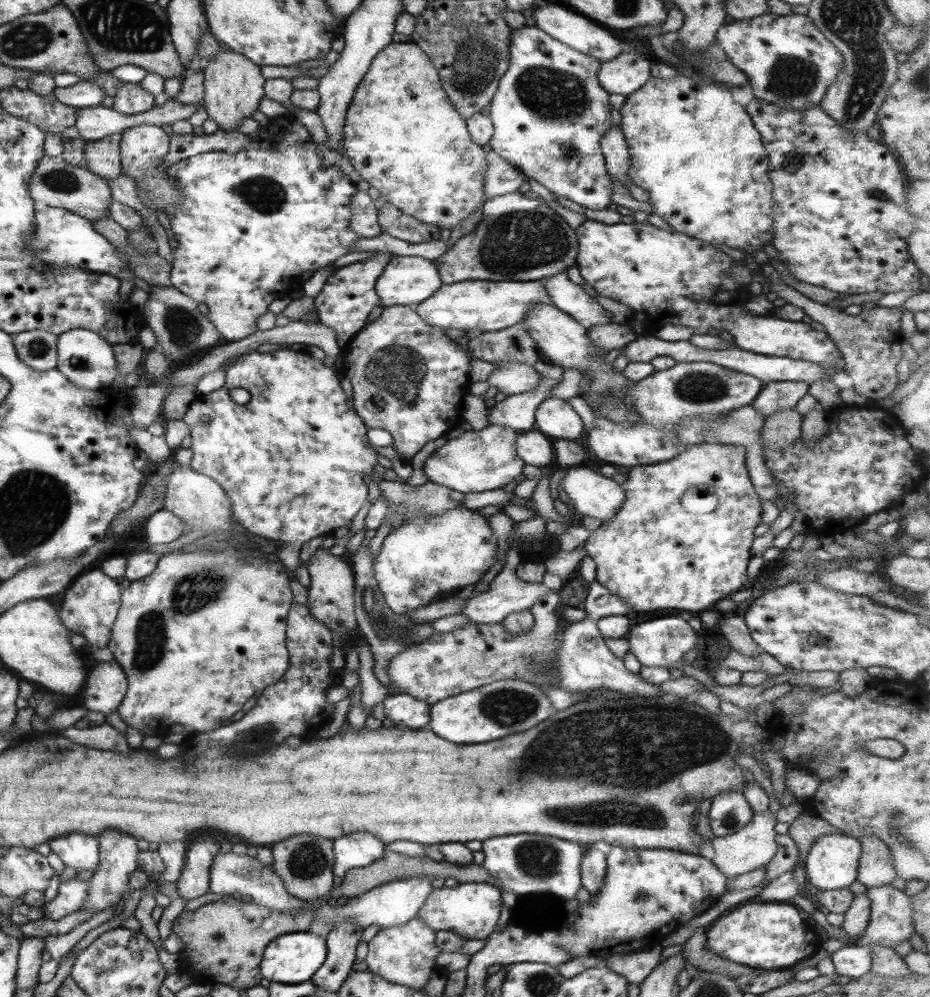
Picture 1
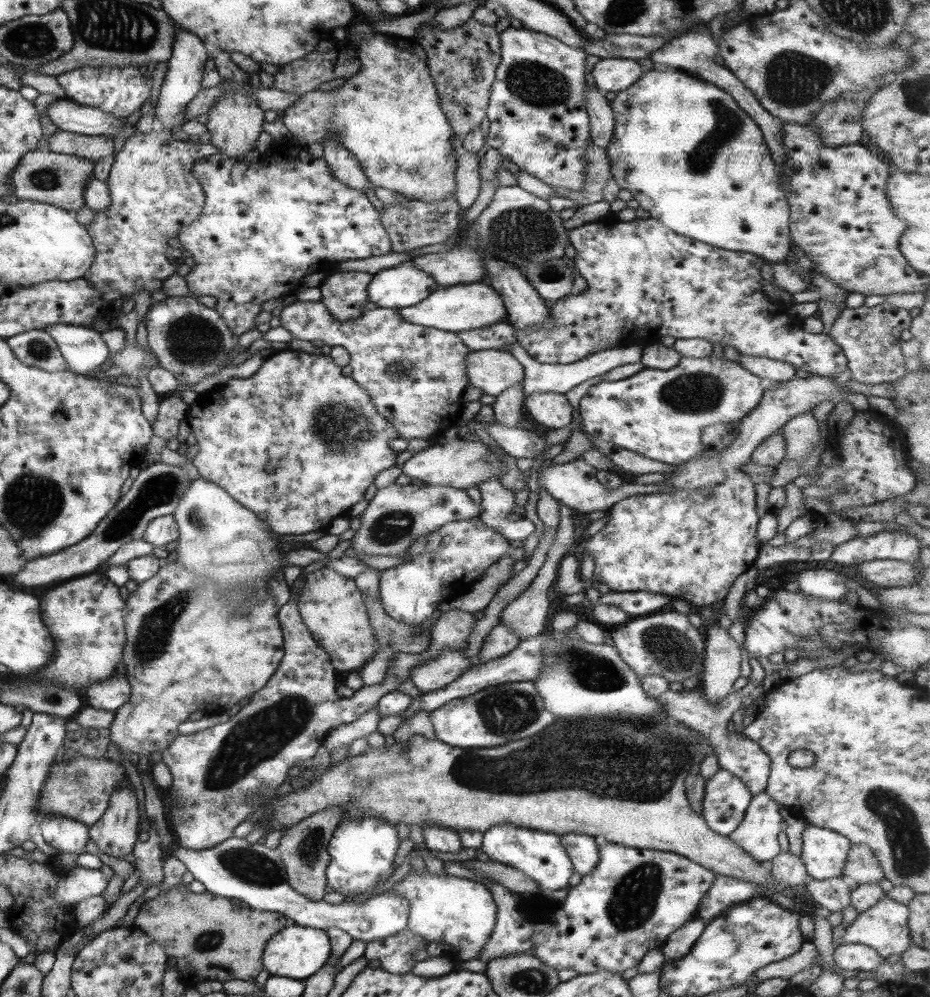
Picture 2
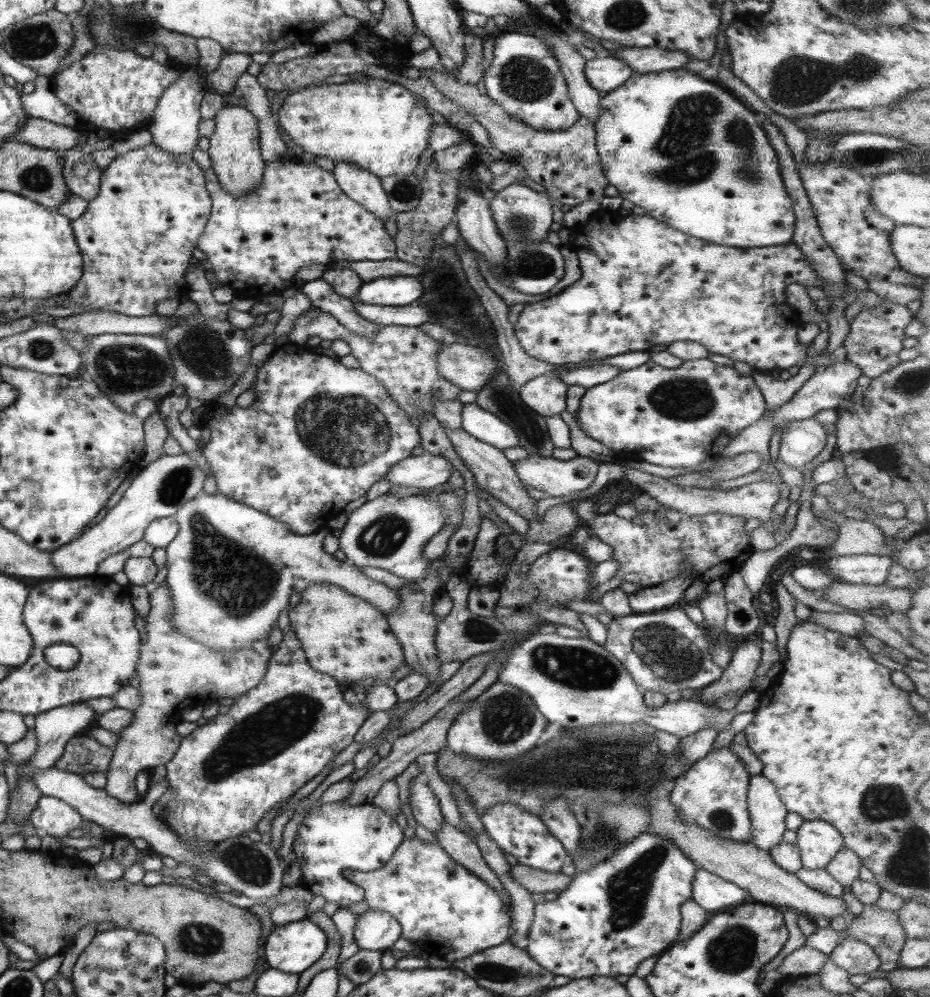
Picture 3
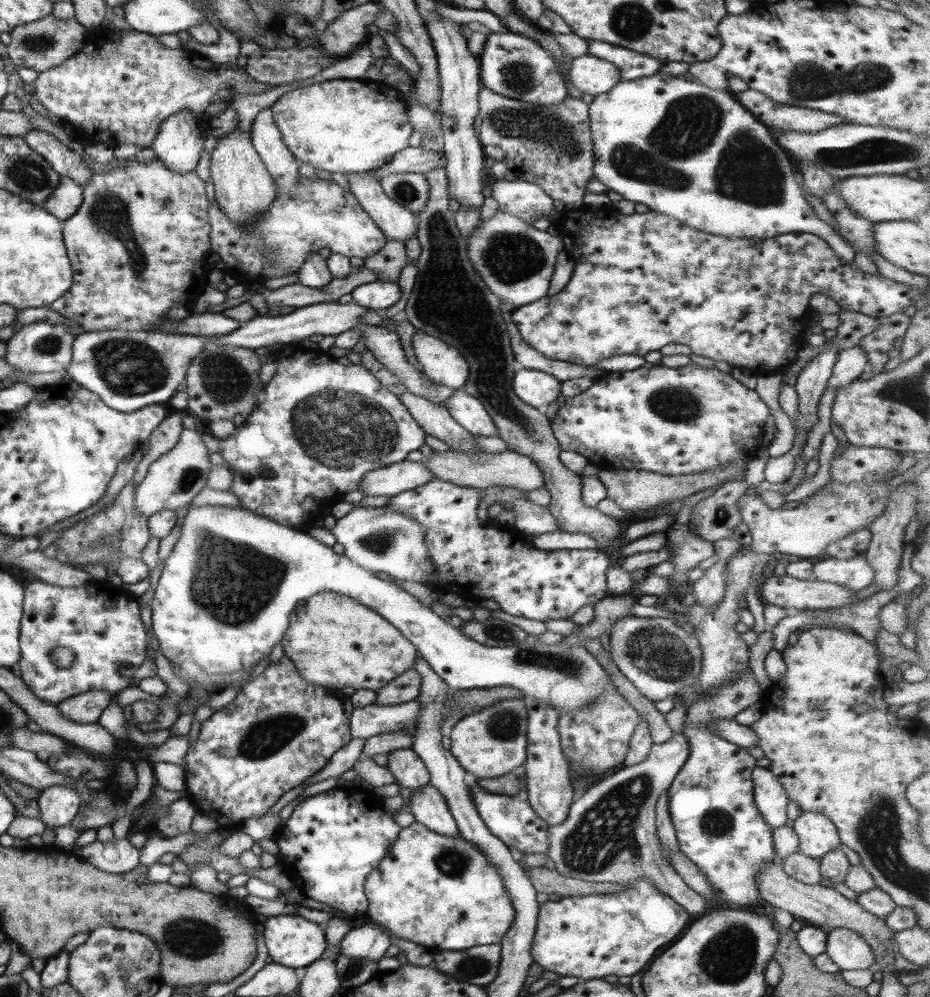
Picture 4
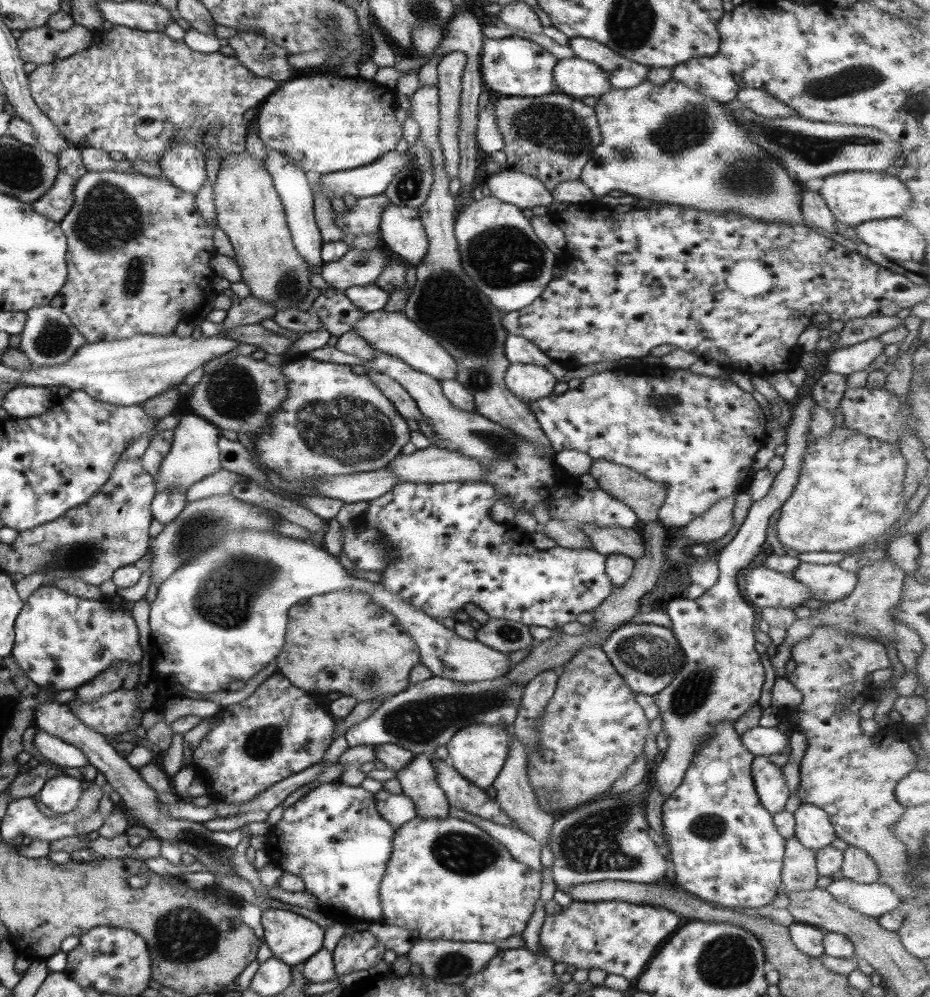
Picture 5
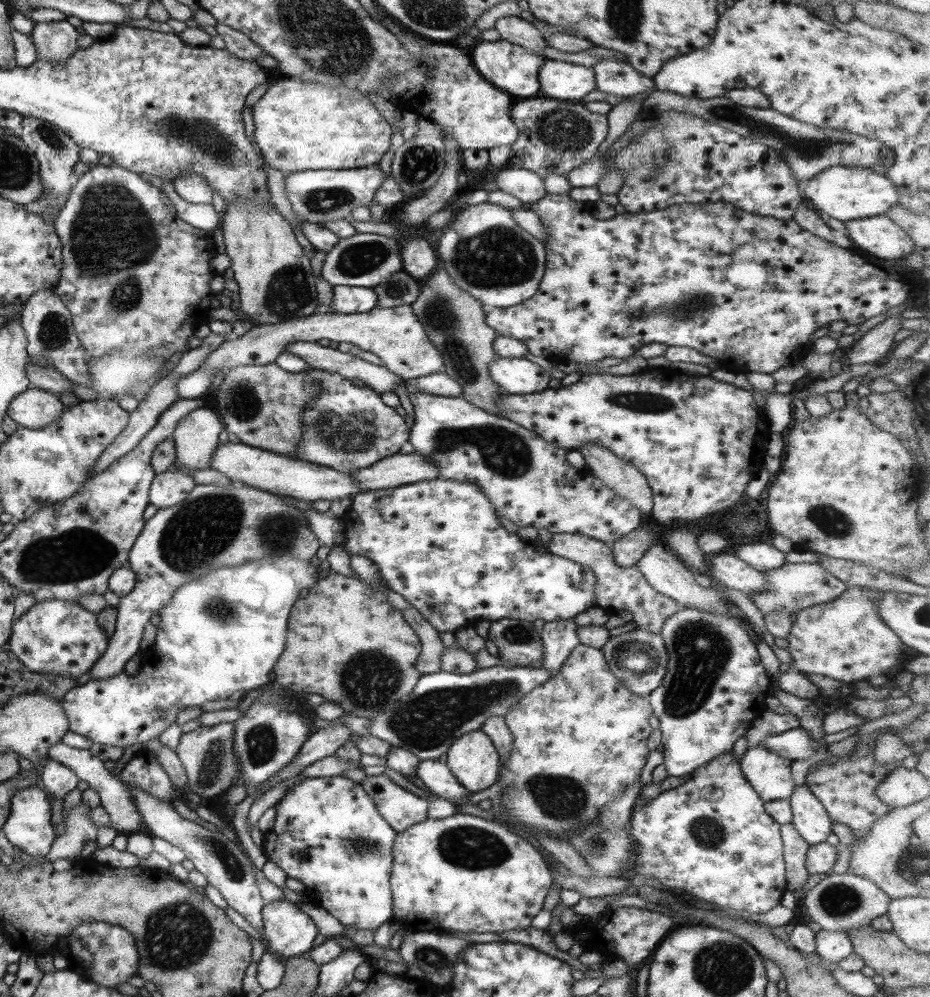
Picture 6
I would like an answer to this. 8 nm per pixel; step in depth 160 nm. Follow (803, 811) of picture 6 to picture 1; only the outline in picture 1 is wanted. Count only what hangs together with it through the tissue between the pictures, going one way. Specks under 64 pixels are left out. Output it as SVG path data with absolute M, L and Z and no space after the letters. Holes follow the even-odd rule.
M834 833L819 836L805 858L809 884L819 890L846 888L857 877L861 847L857 839Z

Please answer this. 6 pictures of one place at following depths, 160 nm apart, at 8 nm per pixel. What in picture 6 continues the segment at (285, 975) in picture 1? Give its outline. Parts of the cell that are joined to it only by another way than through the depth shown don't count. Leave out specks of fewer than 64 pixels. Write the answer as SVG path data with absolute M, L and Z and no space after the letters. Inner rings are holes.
M276 900L261 909L263 936L268 945L283 959L308 954L317 936L309 916L295 903Z

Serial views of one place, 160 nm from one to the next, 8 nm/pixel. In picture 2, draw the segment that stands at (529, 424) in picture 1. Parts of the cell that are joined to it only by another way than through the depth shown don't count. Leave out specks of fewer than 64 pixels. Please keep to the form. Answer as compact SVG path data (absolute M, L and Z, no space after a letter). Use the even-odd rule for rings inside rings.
M517 342L513 346L509 346L507 352L523 368L524 379L521 382L521 390L523 390L524 394L522 396L523 400L526 396L543 394L543 392L555 392L555 394L565 395L567 391L583 381L595 376L601 376L601 374L609 372L609 370L623 366L622 364L636 363L641 358L641 350L643 350L643 345L614 347L595 352L595 354L583 358L583 360L577 360L571 364L541 364L540 362L535 362ZM738 354L735 363L741 365L747 372L761 380L775 381L779 384L789 381L795 369L785 363L769 358L749 357Z

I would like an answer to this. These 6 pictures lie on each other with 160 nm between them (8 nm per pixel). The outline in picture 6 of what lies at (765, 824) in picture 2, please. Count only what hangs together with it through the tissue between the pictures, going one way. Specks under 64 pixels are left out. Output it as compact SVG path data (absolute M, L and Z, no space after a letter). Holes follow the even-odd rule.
M749 746L738 760L743 778L763 803L789 800L795 784L789 765L791 761L761 746Z

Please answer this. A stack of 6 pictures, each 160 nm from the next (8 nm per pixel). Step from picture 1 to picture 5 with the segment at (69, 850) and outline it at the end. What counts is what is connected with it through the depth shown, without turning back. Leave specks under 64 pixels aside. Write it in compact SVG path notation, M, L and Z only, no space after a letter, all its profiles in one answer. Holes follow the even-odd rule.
M57 775L43 783L36 798L57 815L69 813L81 798L80 780L69 775Z

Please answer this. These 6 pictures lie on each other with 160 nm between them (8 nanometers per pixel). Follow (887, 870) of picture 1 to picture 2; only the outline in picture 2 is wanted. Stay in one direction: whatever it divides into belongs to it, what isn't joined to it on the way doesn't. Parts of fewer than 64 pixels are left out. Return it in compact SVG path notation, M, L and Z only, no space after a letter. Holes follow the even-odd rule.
M864 844L849 845L841 873L858 885L876 883L877 880L884 878L877 859Z

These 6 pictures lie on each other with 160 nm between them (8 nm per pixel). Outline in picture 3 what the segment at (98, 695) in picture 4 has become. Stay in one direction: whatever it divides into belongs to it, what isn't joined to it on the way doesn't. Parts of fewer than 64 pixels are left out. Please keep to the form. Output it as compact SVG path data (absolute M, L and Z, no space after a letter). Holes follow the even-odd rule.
M83 702L34 715L37 747L27 761L32 772L35 769L53 767L53 762L61 756L67 740L94 726L96 717L96 712Z

